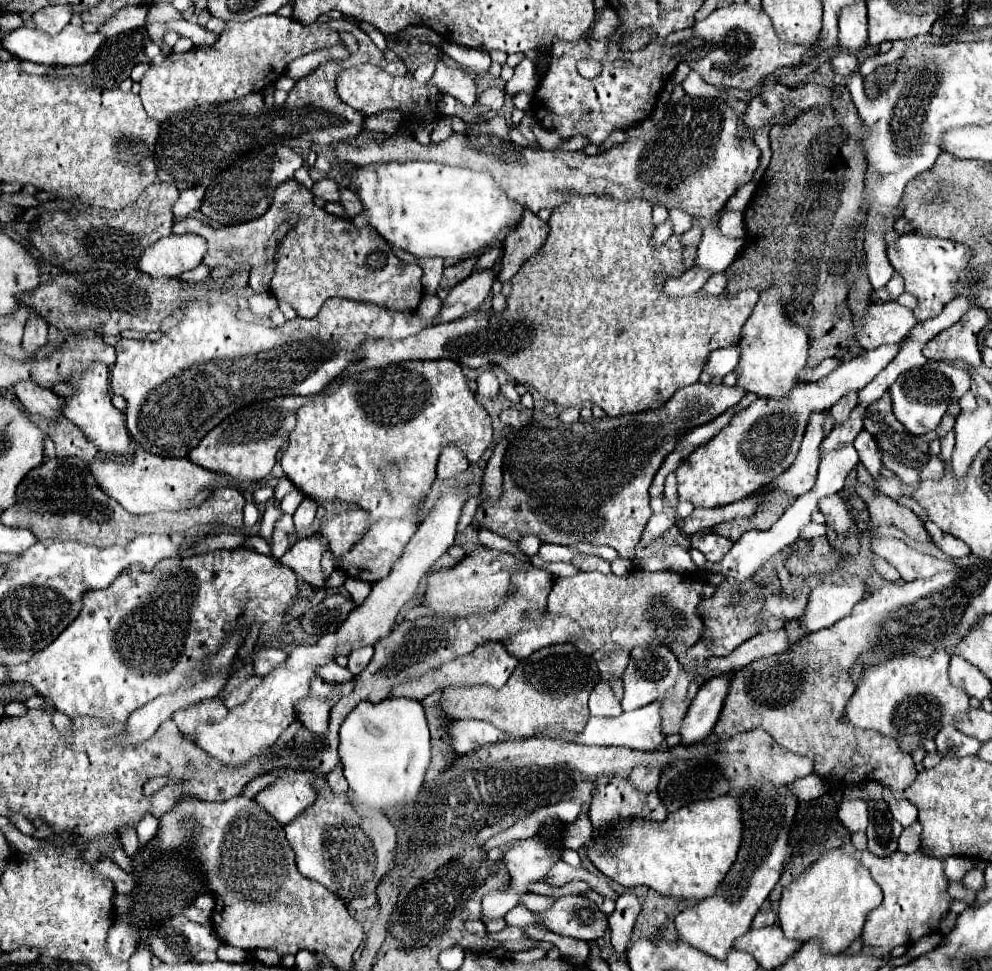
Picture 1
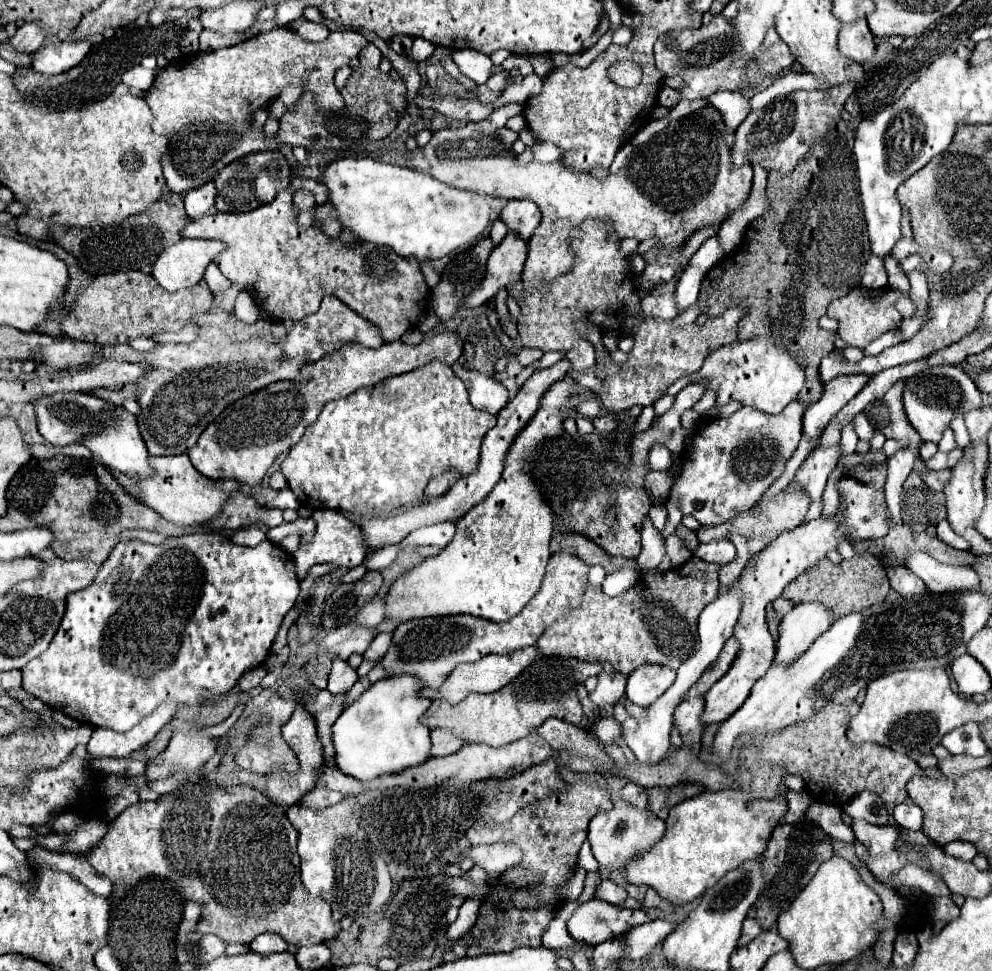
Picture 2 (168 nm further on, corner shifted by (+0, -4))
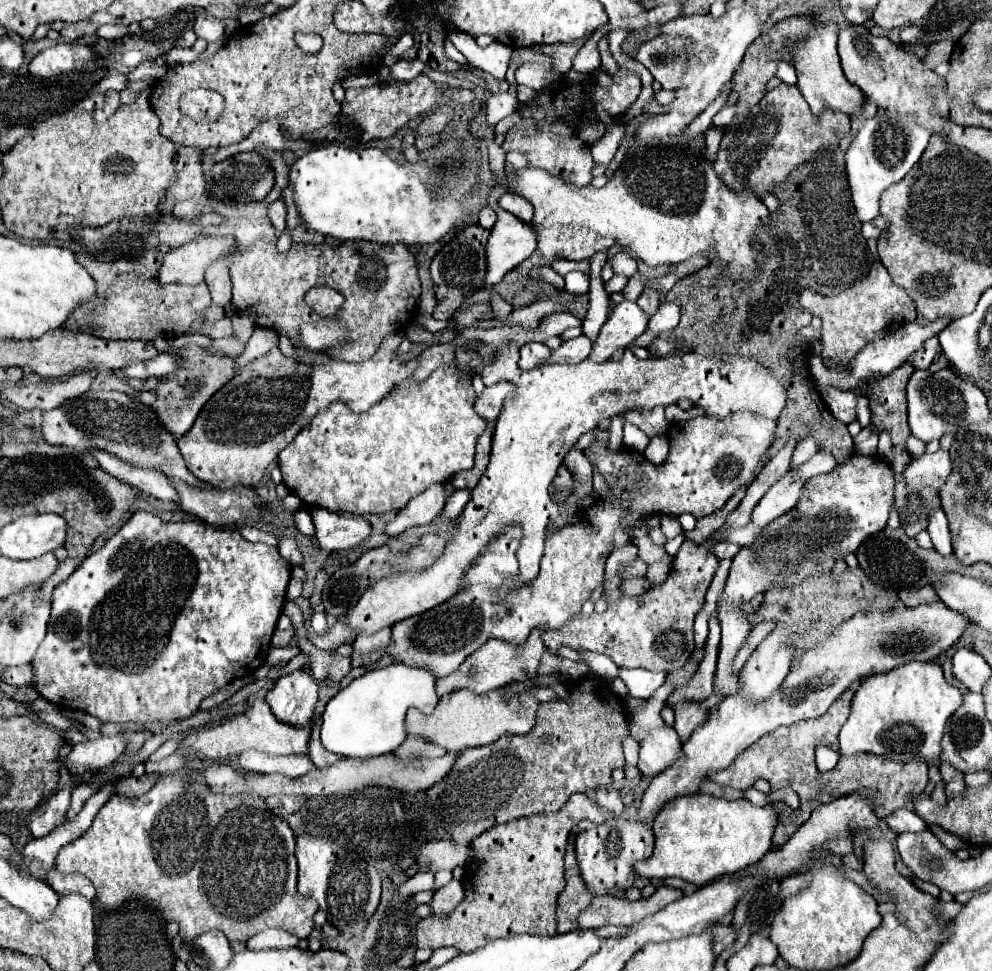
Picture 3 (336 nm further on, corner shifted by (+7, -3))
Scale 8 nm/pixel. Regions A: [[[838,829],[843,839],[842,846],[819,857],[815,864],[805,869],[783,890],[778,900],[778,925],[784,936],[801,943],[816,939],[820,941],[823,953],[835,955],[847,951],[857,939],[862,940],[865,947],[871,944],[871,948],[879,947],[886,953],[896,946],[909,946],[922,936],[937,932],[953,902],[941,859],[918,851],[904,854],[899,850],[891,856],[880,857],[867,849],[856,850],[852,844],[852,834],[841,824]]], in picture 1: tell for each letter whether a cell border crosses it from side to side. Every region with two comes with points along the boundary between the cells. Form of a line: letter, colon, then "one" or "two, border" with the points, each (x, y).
A: two, border (839, 848), (860, 862), (880, 887), (882, 894), (880, 903), (865, 917), (860, 938)

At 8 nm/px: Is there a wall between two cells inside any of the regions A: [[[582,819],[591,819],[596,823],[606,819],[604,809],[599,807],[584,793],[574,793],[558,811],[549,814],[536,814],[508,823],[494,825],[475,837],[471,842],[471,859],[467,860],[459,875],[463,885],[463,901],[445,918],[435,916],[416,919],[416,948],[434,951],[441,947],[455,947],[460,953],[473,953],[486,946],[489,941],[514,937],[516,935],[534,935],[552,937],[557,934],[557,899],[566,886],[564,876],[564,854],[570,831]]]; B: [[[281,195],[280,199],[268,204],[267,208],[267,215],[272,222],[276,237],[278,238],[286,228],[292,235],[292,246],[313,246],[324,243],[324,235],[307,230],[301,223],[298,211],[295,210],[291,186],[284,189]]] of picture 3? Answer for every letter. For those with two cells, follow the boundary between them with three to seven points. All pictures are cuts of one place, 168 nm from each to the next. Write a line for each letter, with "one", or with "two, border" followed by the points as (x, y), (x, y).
A: one
B: two, border (282, 197), (286, 207), (285, 227)

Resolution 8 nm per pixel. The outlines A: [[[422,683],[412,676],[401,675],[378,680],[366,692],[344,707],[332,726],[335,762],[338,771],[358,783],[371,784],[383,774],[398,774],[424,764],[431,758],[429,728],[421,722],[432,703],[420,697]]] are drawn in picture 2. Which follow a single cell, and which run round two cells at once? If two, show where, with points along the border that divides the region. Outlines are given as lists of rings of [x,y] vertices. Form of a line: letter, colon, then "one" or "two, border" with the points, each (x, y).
A: one

